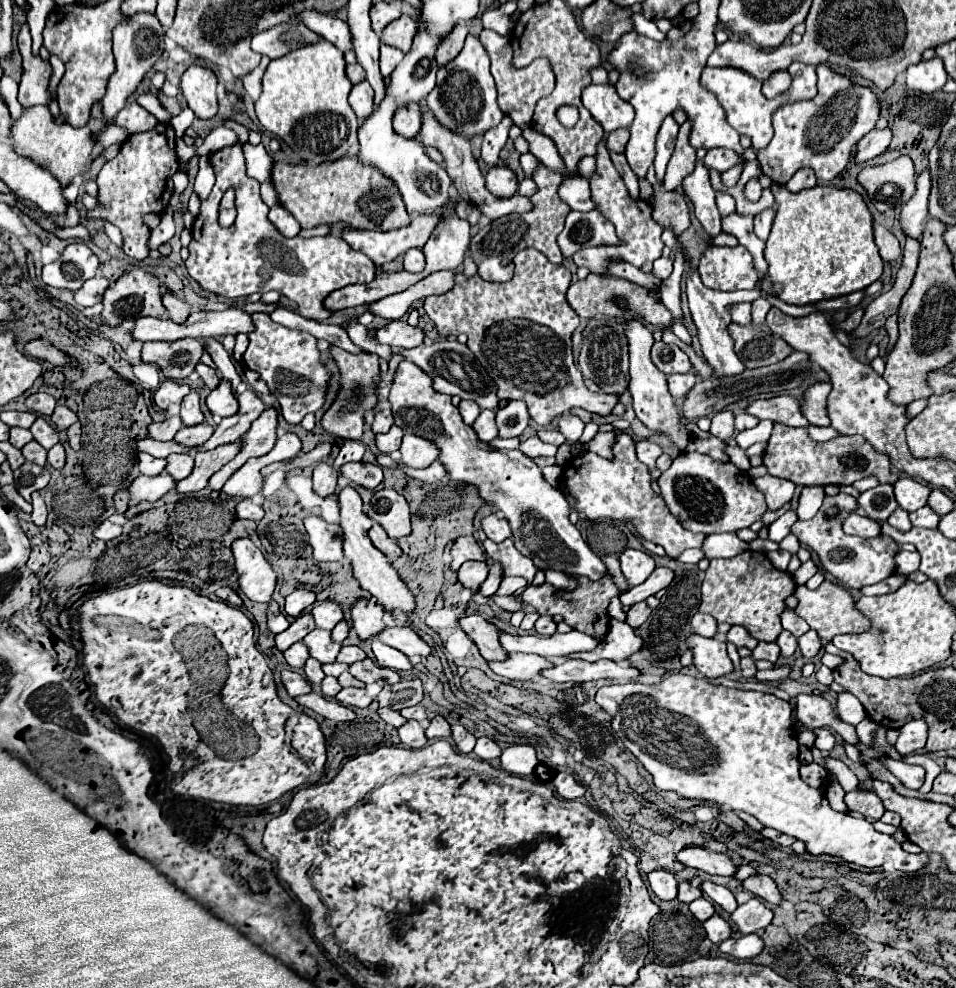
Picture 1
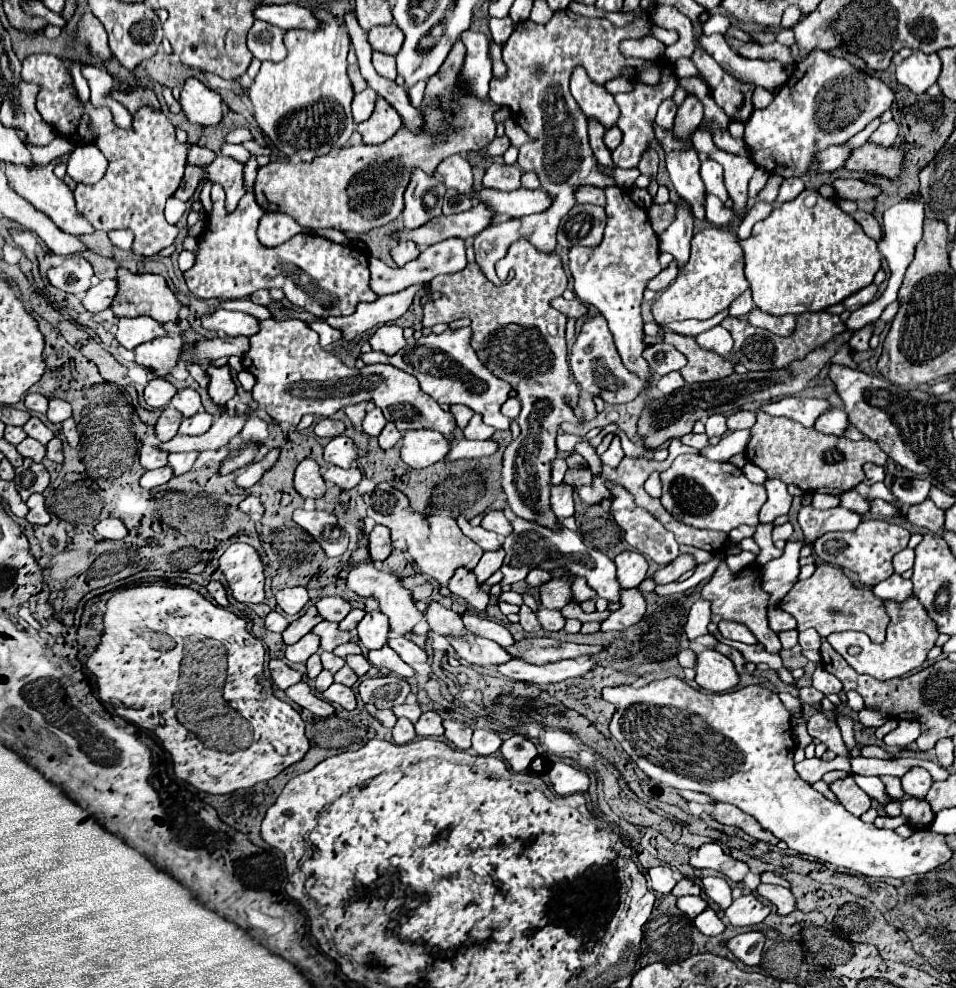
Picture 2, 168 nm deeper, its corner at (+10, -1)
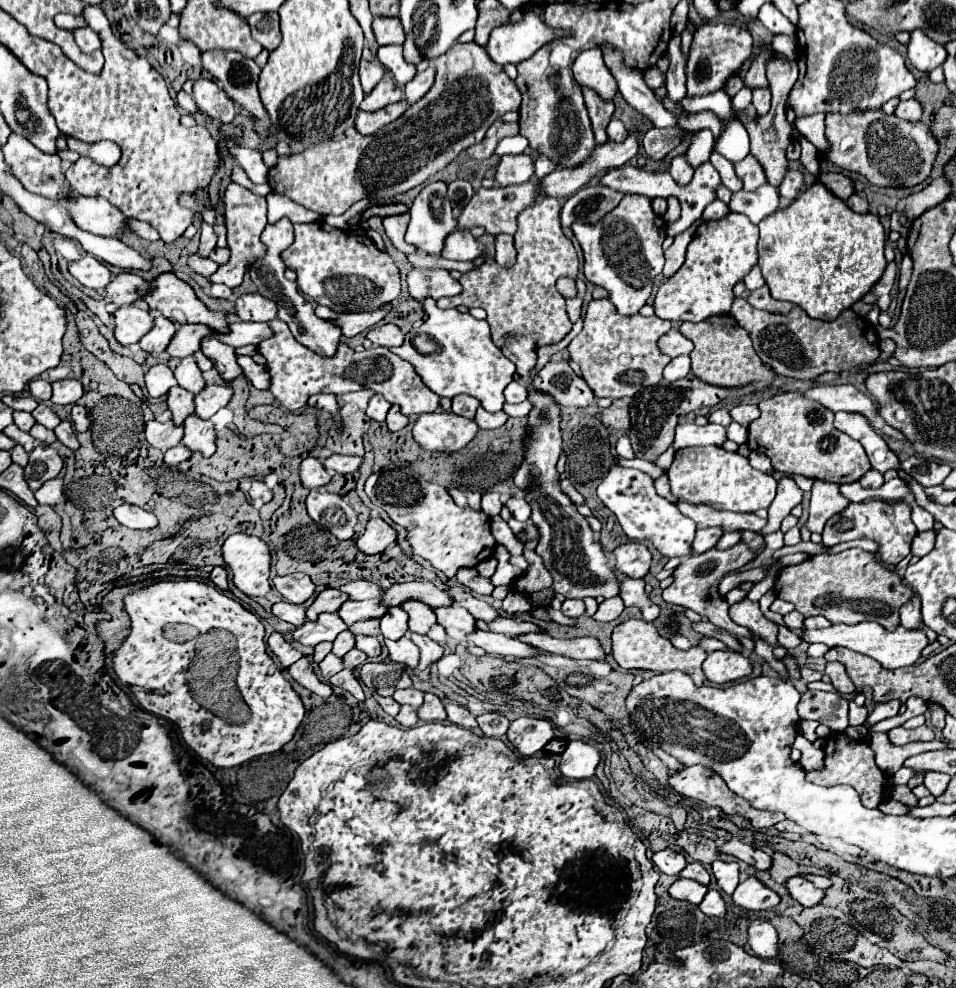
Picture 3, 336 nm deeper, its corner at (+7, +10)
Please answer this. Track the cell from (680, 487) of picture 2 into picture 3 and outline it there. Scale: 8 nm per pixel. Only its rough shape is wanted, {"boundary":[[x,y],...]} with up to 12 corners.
{"boundary":[[719,446],[683,448],[667,470],[679,502],[769,508],[777,482]]}

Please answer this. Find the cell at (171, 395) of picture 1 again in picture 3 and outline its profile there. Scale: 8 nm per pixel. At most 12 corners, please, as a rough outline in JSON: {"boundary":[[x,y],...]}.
{"boundary":[[167,364],[147,370],[149,396],[165,396],[177,386]]}

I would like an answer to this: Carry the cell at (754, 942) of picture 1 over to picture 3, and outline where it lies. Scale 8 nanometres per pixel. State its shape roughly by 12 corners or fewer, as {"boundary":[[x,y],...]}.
{"boundary":[[753,920],[747,944],[759,958],[777,956],[777,930]]}

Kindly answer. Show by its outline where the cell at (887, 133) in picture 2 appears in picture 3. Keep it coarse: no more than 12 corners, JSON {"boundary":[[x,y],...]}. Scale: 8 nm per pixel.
{"boundary":[[917,100],[899,102],[895,116],[917,122],[921,106]]}

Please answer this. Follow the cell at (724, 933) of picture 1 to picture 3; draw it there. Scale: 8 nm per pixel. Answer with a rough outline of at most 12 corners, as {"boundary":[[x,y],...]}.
{"boundary":[[715,888],[705,894],[699,910],[723,918],[725,902]]}

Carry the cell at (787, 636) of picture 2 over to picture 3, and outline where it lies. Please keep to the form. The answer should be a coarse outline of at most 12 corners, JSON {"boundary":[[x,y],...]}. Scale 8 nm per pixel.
{"boundary":[[797,610],[783,616],[783,624],[789,630],[803,626],[803,616]]}

